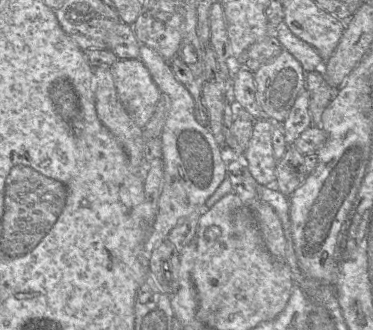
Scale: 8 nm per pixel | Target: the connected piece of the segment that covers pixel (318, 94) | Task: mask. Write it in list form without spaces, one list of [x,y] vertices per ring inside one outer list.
[[[320,71],[305,72],[305,90],[310,97],[312,124],[321,127],[322,114],[333,99],[335,91],[326,83]]]

